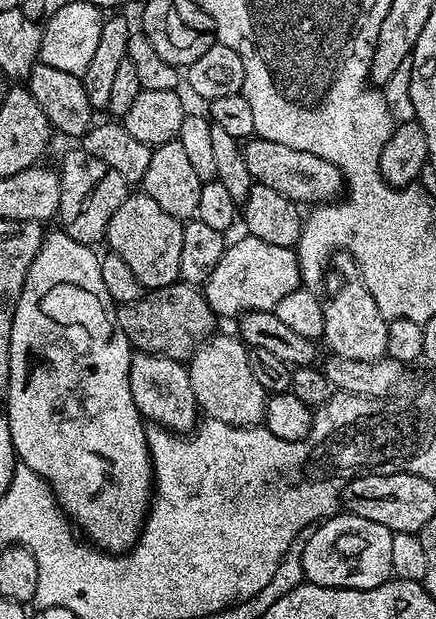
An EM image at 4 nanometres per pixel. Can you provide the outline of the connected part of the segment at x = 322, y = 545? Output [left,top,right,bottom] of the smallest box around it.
[302,511,392,589]

